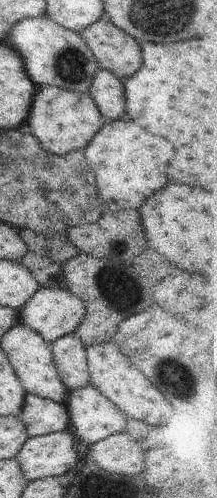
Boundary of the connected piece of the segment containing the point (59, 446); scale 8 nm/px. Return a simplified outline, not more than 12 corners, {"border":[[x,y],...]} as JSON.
{"border":[[71,430],[29,437],[16,461],[29,482],[77,465]]}

